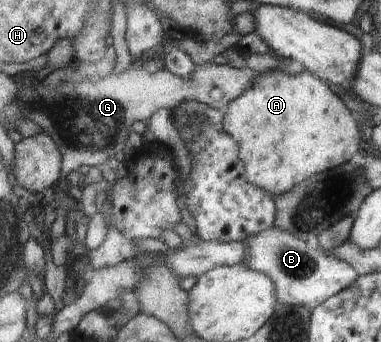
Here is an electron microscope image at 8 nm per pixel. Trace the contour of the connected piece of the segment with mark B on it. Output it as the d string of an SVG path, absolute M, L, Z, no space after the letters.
M275 224L247 237L243 244L246 253L242 263L272 279L279 305L302 306L312 311L329 297L348 289L359 276L350 263L328 255L315 243L306 243Z

